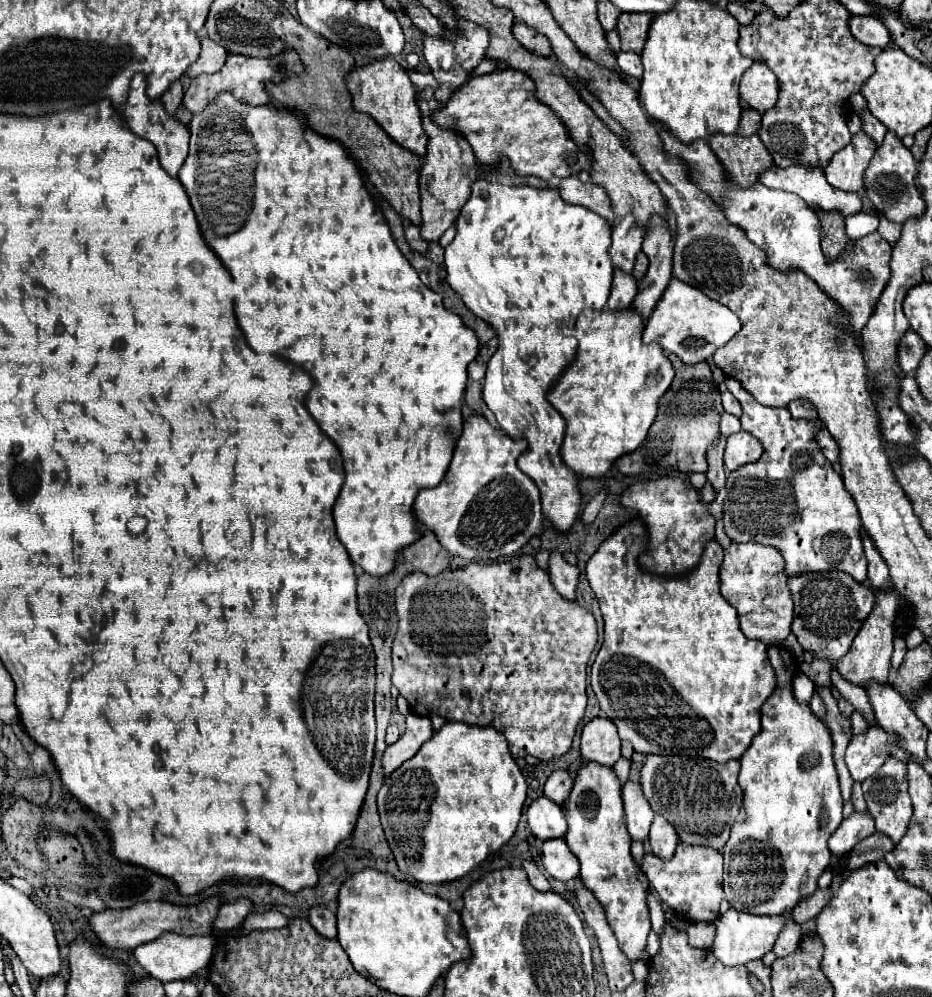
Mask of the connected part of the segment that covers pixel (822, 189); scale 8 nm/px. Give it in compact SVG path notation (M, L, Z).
M774 165L772 169L766 169L764 175L760 175L760 183L770 189L796 193L810 207L818 205L824 211L840 211L842 215L850 215L862 209L860 195L830 187L822 167L792 165L788 169L780 169Z

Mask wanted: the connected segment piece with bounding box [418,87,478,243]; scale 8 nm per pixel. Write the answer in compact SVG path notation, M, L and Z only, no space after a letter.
M426 87L420 91L418 107L422 111L422 127L428 135L428 147L426 147L426 157L424 157L424 167L420 169L420 195L422 195L422 229L420 235L426 241L438 241L442 233L454 225L462 205L470 197L470 187L478 179L478 169L476 169L476 157L468 141L464 141L458 131L452 129L442 129L436 127L432 121L432 115L442 107L442 103L434 97L436 89Z

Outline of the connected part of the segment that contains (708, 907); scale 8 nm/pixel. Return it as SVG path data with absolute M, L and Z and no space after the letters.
M680 843L670 861L658 859L648 853L642 861L642 871L650 885L656 889L660 899L674 909L674 913L686 921L714 921L718 917L722 891L722 855L712 847L688 847Z

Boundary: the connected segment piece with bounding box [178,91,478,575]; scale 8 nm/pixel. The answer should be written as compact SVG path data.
M230 91L218 95L218 113L204 109L200 111L200 115L192 115L188 127L190 153L184 161L184 167L178 171L178 179L190 197L206 243L232 273L234 281L248 291L248 295L238 295L236 299L238 325L244 331L248 345L256 353L280 355L296 365L302 365L302 369L308 371L310 381L306 387L304 405L316 419L320 429L336 443L344 459L346 481L334 505L338 539L344 543L350 559L356 561L366 573L386 575L396 563L398 549L404 549L418 537L418 533L414 531L416 523L412 513L412 503L418 491L426 487L436 487L450 465L452 451L464 423L462 395L468 381L468 363L478 355L478 335L476 331L466 327L458 315L444 309L442 297L420 281L410 261L394 243L388 221L384 219L380 207L376 207L376 199L372 199L368 191L366 177L360 175L360 167L356 167L356 163L352 163L352 159L344 155L344 147L340 147L336 141L312 135L312 131L304 127L304 119L296 119L296 115L284 111L284 107L276 107L274 103L268 103L268 107L248 107L248 103L240 103Z

